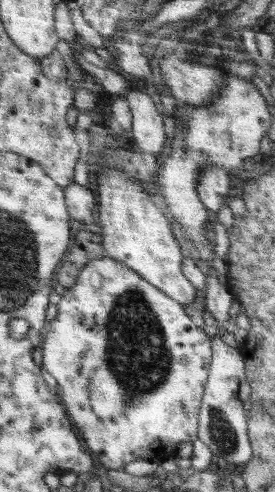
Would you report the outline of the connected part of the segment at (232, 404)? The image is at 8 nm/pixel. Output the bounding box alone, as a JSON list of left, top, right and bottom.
[199,336,252,464]

